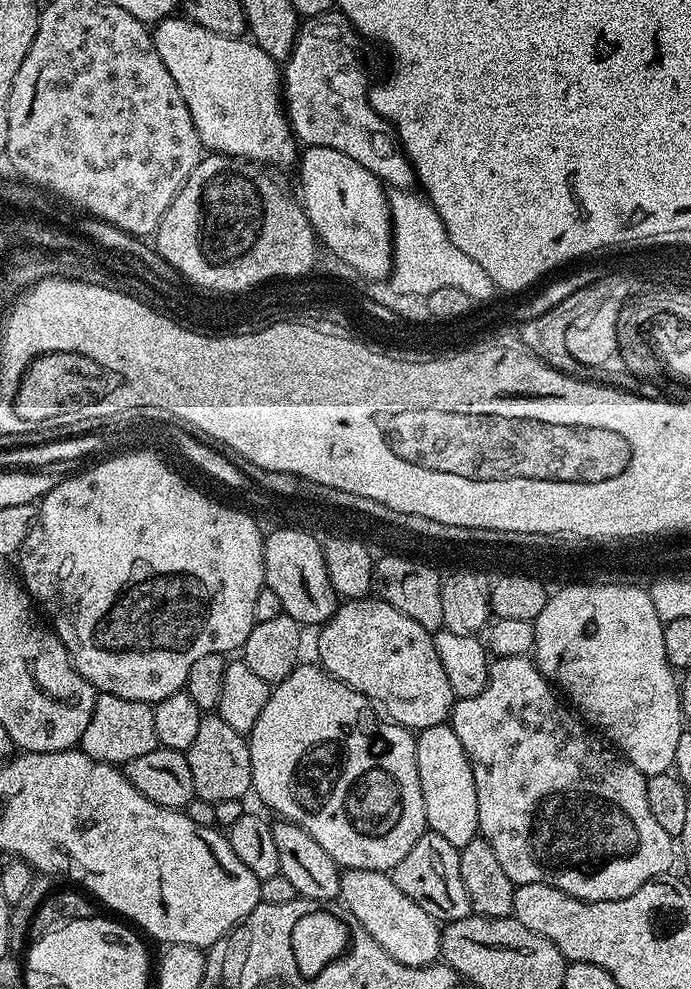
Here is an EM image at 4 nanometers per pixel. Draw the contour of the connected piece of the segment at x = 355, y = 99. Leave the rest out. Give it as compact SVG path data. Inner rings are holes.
M339 10L309 16L301 23L296 34L296 44L282 64L282 95L288 114L288 125L292 127L293 137L301 145L309 148L330 146L330 150L338 150L341 154L354 158L354 162L366 166L366 170L370 170L370 174L374 174L389 189L411 189L417 183L416 172L408 157L398 147L392 125L374 110L370 80L364 77L364 68L360 65L360 43L362 40L356 28Z

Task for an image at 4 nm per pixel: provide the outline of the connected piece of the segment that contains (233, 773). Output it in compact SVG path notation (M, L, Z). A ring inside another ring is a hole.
M219 714L201 715L198 735L190 742L186 753L190 762L190 775L194 778L195 799L211 804L244 800L252 786L250 750L245 733L234 730Z

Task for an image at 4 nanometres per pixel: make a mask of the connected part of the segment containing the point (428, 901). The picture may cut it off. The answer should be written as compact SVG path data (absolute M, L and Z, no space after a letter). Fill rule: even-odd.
M425 830L418 842L410 846L410 854L392 868L390 875L394 886L398 886L410 902L418 902L418 906L422 906L422 910L426 910L426 914L433 916L437 922L451 922L473 915L466 886L462 886L459 851L450 846L442 834Z

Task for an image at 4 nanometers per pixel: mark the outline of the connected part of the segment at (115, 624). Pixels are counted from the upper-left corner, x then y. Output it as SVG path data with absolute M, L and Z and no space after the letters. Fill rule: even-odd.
M114 456L106 458L101 464L93 466L89 472L84 472L81 476L72 476L69 480L61 479L43 499L39 501L38 511L36 513L36 522L26 534L26 538L22 542L18 553L18 575L25 588L28 589L29 596L37 605L44 607L43 615L50 621L50 627L56 636L64 643L64 648L68 651L68 657L72 659L72 664L78 670L78 674L82 674L82 678L92 685L97 693L105 692L106 694L114 694L118 698L130 698L138 702L146 702L153 706L159 700L170 698L170 694L181 691L186 682L186 674L190 674L190 666L194 666L194 662L198 662L198 658L203 658L205 654L218 654L219 652L231 654L232 651L243 649L246 638L250 634L250 630L257 624L254 618L254 602L258 599L258 594L266 587L264 582L264 537L265 533L260 532L260 528L256 525L256 520L252 516L247 516L244 512L239 512L236 508L227 508L224 504L219 504L216 500L211 500L208 496L203 496L196 488L191 488L184 480L179 480L174 474L175 471L171 467L160 468L158 459L152 456L128 456L128 460L118 460Z

